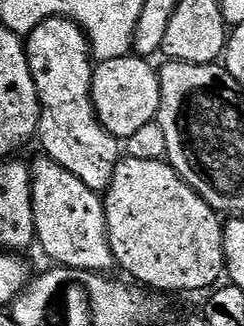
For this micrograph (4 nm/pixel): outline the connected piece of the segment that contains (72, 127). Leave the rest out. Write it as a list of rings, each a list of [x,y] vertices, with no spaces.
[[[50,18],[37,24],[37,28],[33,28],[33,32],[26,35],[25,45],[29,72],[33,76],[33,84],[37,84],[39,97],[37,142],[43,145],[42,153],[57,164],[61,164],[61,168],[73,172],[73,176],[77,176],[77,180],[81,180],[81,184],[85,184],[89,189],[96,192],[106,191],[121,157],[121,142],[104,128],[95,114],[91,95],[93,55],[87,35],[76,22],[70,22],[67,18]]]

